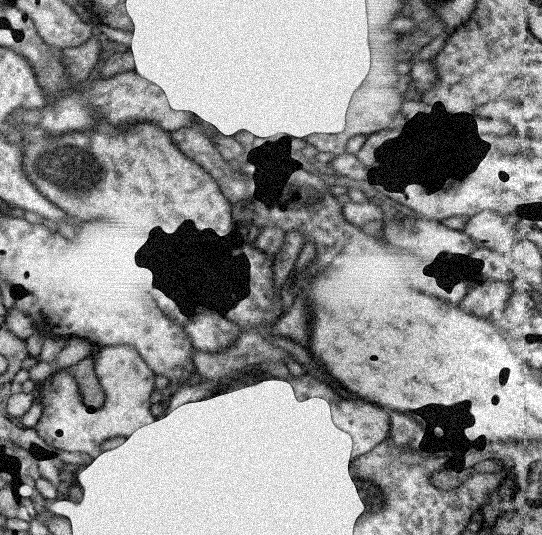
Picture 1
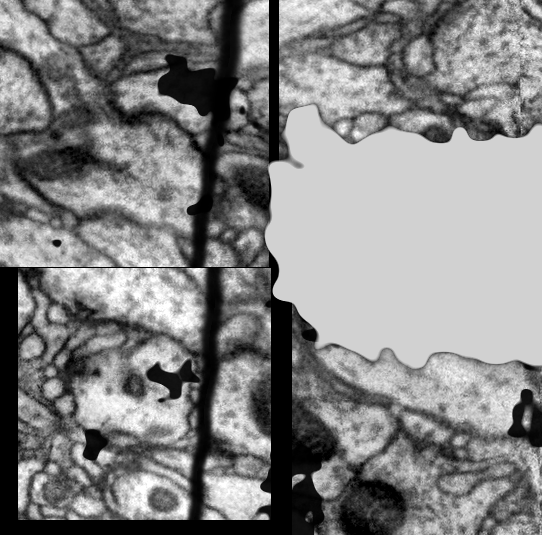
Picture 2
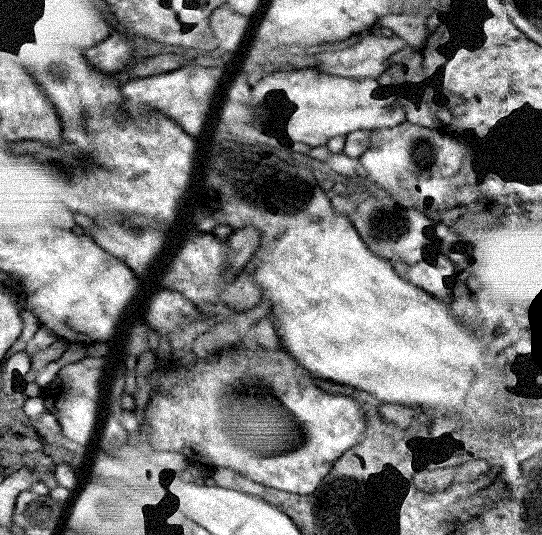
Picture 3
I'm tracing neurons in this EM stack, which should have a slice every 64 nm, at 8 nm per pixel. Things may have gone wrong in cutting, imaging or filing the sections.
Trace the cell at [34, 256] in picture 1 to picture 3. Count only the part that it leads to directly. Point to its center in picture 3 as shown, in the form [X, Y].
[82, 293]

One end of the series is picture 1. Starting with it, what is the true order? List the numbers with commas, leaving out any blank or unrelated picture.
1, 2, 3

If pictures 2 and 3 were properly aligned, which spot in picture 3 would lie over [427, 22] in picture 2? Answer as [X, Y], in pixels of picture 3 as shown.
[418, 36]

